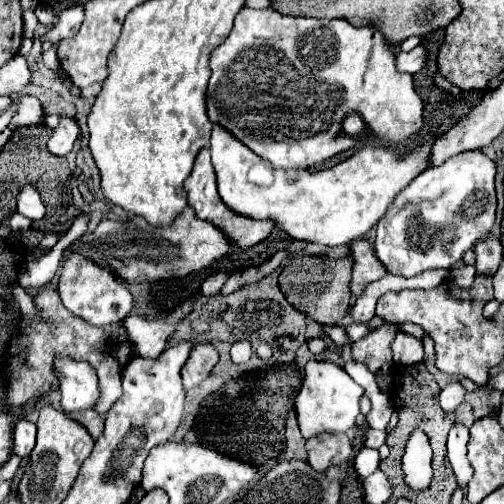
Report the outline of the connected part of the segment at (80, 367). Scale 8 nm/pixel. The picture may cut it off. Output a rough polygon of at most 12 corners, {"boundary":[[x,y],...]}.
{"boundary":[[57,359],[65,413],[95,409],[99,379],[85,361]]}

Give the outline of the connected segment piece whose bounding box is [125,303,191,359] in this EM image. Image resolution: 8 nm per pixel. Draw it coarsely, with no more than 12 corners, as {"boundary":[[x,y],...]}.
{"boundary":[[189,303],[171,317],[129,317],[125,327],[141,357],[157,357]]}

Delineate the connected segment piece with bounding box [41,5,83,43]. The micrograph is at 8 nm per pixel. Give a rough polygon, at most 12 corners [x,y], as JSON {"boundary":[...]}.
{"boundary":[[83,5],[69,7],[41,41],[57,43],[79,31]]}

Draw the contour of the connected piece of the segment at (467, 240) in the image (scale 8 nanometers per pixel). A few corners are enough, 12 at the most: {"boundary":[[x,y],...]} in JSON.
{"boundary":[[497,165],[429,167],[377,223],[393,275],[453,269],[495,223]]}

